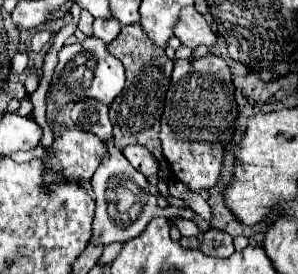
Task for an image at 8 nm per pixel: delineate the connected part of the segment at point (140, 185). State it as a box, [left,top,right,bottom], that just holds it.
[91,137,197,245]

